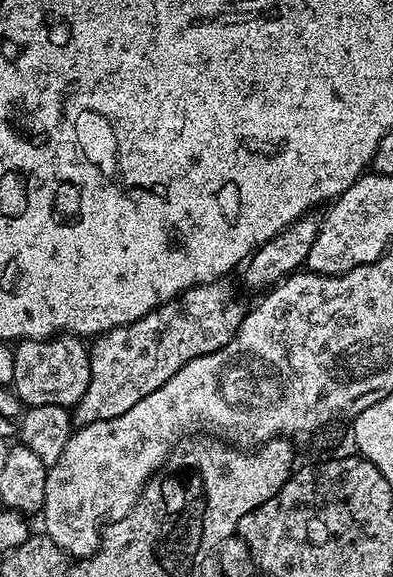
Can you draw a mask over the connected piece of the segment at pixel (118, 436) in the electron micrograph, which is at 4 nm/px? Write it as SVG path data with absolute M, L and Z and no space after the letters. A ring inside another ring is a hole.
M214 353L211 356L192 358L192 362L188 362L176 375L168 378L168 382L160 386L160 390L148 394L148 398L140 398L140 402L136 402L132 410L124 410L124 414L111 420L98 420L94 424L84 424L71 431L60 458L56 458L56 462L47 467L40 513L42 524L46 527L43 528L45 535L67 557L85 558L94 555L100 543L98 519L109 512L111 517L122 518L133 509L130 507L133 506L138 491L151 479L156 455L171 447L173 434L181 424L190 420L190 416L194 416L194 412L198 412L198 408L202 408L202 404L206 404L206 396L214 396L214 372L218 372L218 364L222 364L222 356L215 356Z

